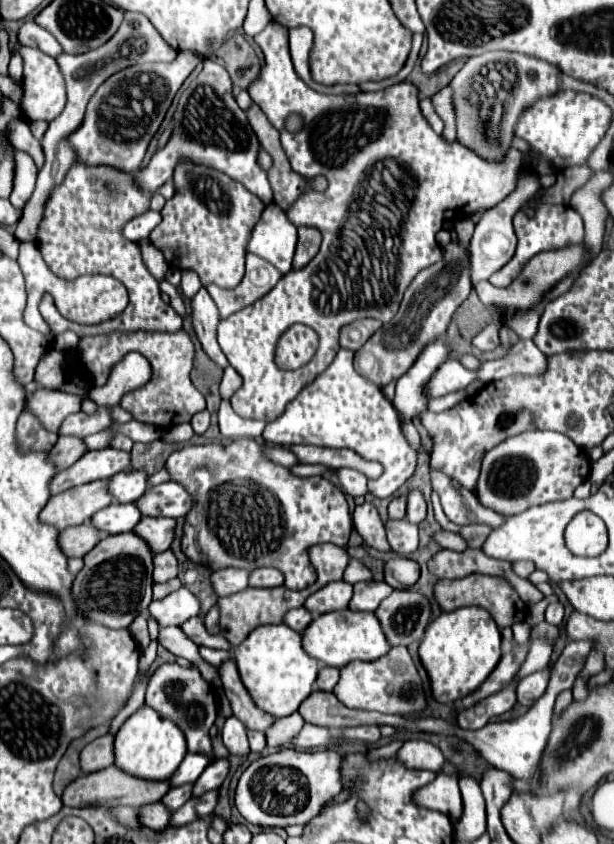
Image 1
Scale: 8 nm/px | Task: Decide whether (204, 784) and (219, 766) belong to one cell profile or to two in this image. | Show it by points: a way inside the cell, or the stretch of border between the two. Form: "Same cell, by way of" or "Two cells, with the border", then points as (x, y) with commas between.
Same cell, by way of (211, 773)

